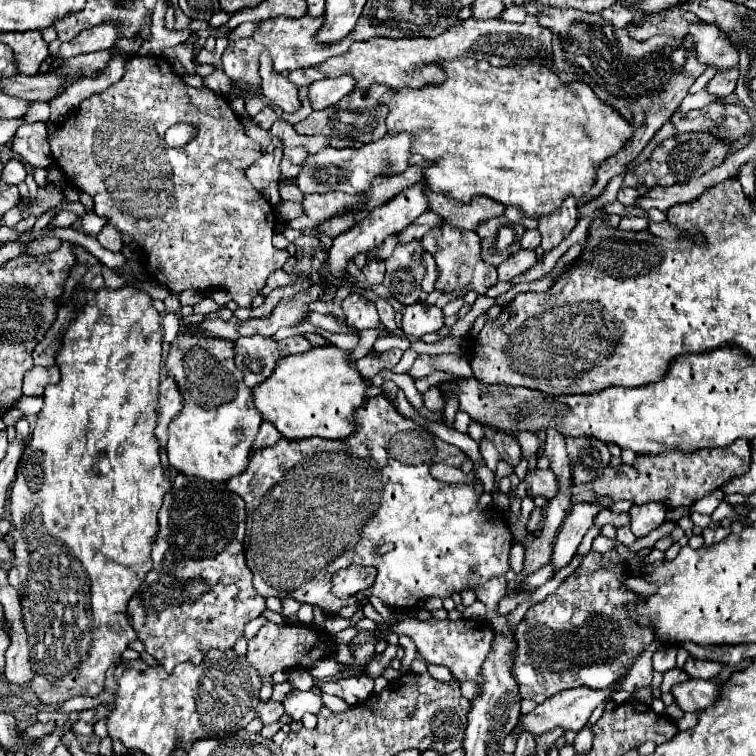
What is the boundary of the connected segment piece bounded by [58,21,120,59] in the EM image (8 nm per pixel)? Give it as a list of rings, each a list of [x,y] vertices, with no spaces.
[[[100,23],[96,27],[90,27],[86,31],[82,31],[80,35],[76,35],[72,41],[62,43],[58,57],[60,59],[70,59],[82,53],[92,53],[92,51],[100,51],[100,49],[110,49],[116,41],[120,39],[120,23]]]

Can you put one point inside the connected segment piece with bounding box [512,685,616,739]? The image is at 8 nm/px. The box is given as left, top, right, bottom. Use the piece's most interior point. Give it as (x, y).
(571, 709)

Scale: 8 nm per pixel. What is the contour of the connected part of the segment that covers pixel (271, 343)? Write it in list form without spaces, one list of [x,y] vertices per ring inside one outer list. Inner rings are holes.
[[[240,337],[236,345],[244,347],[244,355],[236,355],[236,367],[244,373],[244,383],[248,387],[262,383],[280,359],[276,341],[270,337]]]

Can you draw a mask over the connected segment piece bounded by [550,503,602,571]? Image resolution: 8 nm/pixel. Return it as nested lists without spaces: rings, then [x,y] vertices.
[[[576,503],[576,507],[572,507],[572,515],[568,515],[568,519],[562,523],[550,555],[550,565],[554,571],[560,571],[572,561],[582,537],[594,525],[594,517],[600,509],[602,505],[598,503]]]

